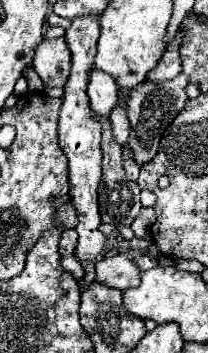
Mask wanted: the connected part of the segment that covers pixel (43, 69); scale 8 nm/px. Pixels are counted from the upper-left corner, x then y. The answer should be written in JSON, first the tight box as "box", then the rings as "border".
{"box":[32,38,70,88],"border":[[[44,38],[34,52],[32,64],[44,86],[62,88],[70,72],[70,52],[64,38]]]}

